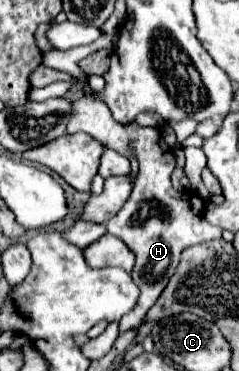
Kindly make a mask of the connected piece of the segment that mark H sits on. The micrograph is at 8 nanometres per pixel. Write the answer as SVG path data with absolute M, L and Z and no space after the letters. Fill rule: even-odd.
M103 34L94 43L76 47L66 53L60 53L60 51L44 53L42 63L52 69L68 71L70 75L76 75L82 83L84 97L74 101L74 105L72 105L72 119L68 123L68 133L78 133L78 131L88 133L90 137L98 139L104 147L120 151L120 155L124 155L124 157L128 157L130 153L134 153L138 157L140 175L134 183L132 195L124 203L122 211L118 211L118 215L114 215L106 223L108 233L120 237L128 245L128 249L136 255L136 263L134 263L134 269L130 275L132 275L134 283L140 287L140 299L138 299L136 307L128 315L124 315L124 319L120 319L120 331L128 331L132 327L142 325L144 315L156 303L156 299L168 285L172 273L176 271L182 251L190 245L198 245L198 243L212 241L212 239L222 239L222 229L216 225L210 225L204 219L204 201L198 195L182 193L172 187L170 177L174 171L174 153L164 143L160 129L142 127L136 123L128 123L128 125L116 123L108 111L108 105L102 99L94 97L94 89L88 85L88 81L84 79L84 73L80 71L80 61L98 49L114 47L114 43L117 41L118 35Z

